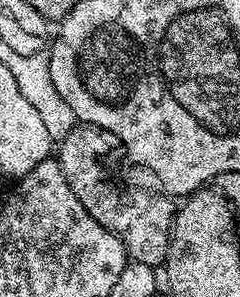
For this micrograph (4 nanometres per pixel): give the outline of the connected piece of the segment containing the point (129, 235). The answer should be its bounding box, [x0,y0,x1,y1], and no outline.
[56,123,175,265]

